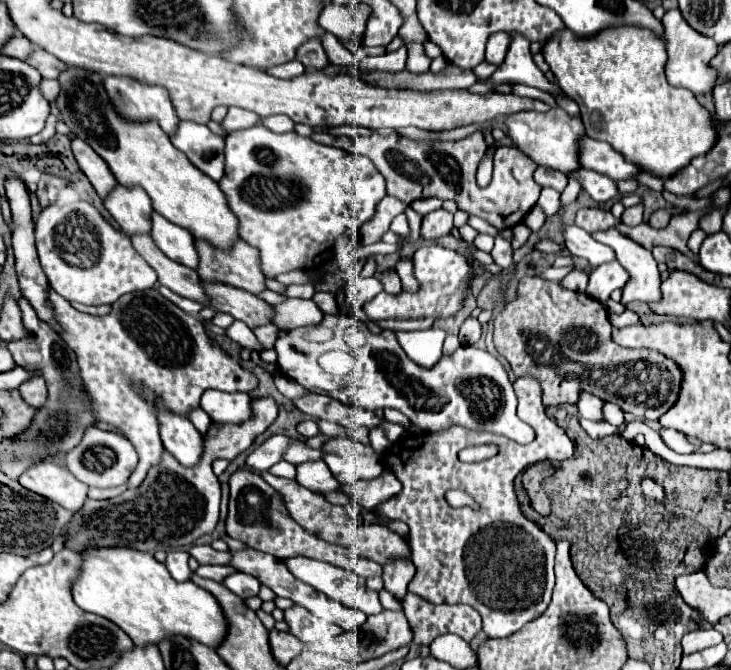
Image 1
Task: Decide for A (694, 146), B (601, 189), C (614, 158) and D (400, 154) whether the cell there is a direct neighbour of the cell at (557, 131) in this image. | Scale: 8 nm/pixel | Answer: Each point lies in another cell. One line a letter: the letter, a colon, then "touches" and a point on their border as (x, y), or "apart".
A: touches (583, 125)
B: touches (578, 179)
C: touches (579, 150)
D: touches (527, 155)

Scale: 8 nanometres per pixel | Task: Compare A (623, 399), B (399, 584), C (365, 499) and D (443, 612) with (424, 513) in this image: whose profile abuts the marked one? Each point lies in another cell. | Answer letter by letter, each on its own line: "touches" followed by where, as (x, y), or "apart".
A: touches (540, 384)
B: touches (412, 575)
C: touches (396, 493)
D: touches (449, 604)

